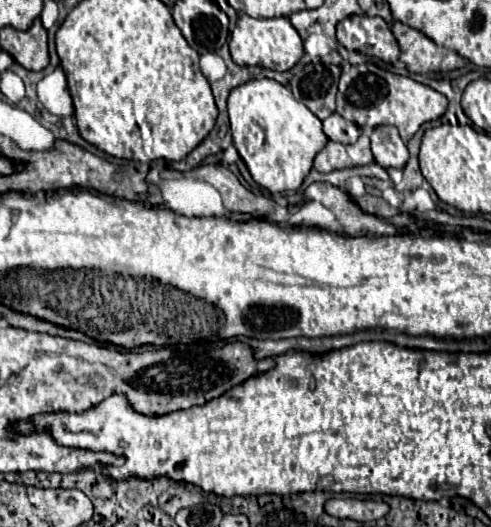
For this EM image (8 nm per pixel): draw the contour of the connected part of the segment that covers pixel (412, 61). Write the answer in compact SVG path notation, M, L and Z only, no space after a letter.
M402 22L392 24L392 32L400 44L400 60L410 72L450 72L466 65L466 60L452 50L440 48L420 30L414 30Z

